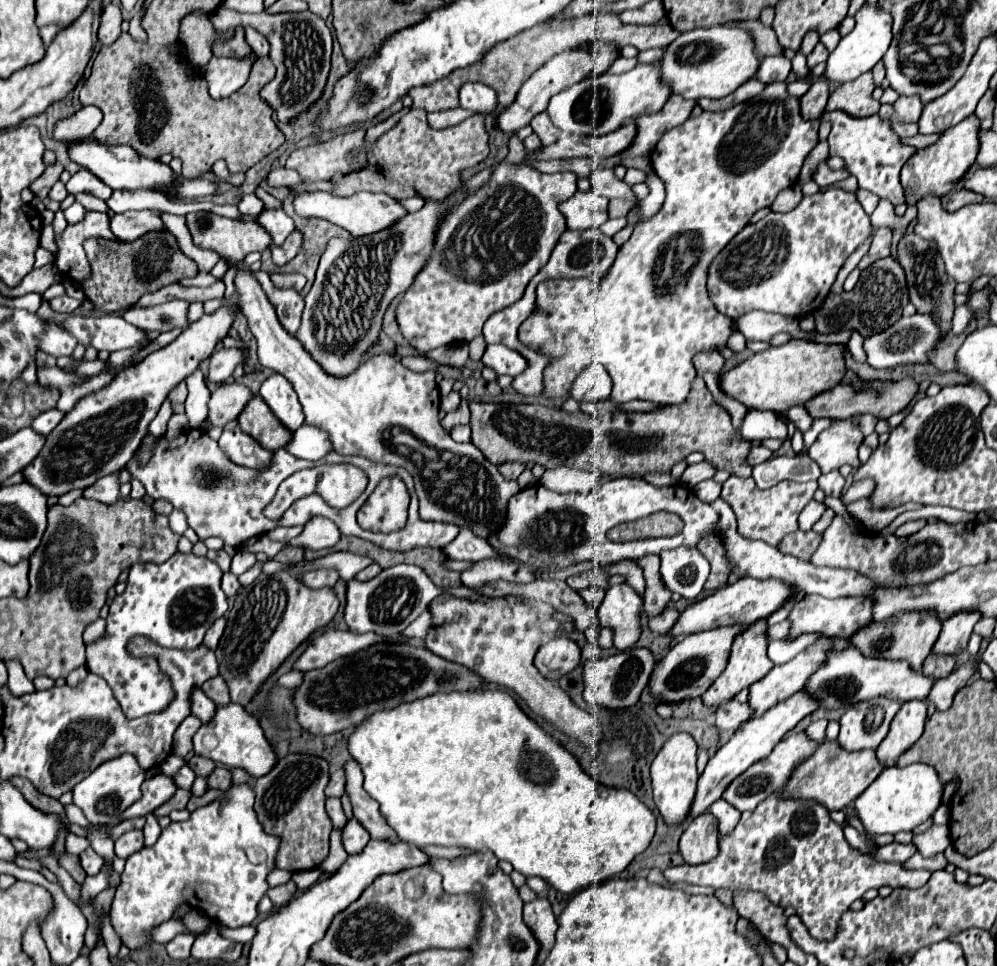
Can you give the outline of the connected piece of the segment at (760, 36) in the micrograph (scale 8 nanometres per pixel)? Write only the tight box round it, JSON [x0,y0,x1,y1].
[734,20,782,56]

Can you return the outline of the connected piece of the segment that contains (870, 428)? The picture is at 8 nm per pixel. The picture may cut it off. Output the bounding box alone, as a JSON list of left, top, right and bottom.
[853,414,878,435]

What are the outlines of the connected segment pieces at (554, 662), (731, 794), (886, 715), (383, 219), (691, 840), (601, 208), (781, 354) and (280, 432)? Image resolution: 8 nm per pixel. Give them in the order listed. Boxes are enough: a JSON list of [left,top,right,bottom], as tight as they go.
[[534,636,580,682],[722,732,820,812],[838,698,900,750],[294,192,406,238],[680,812,718,864],[560,192,608,230],[718,338,846,412],[236,396,292,452]]

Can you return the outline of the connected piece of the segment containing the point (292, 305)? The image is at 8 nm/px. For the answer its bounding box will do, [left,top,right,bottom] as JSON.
[252,270,304,334]

